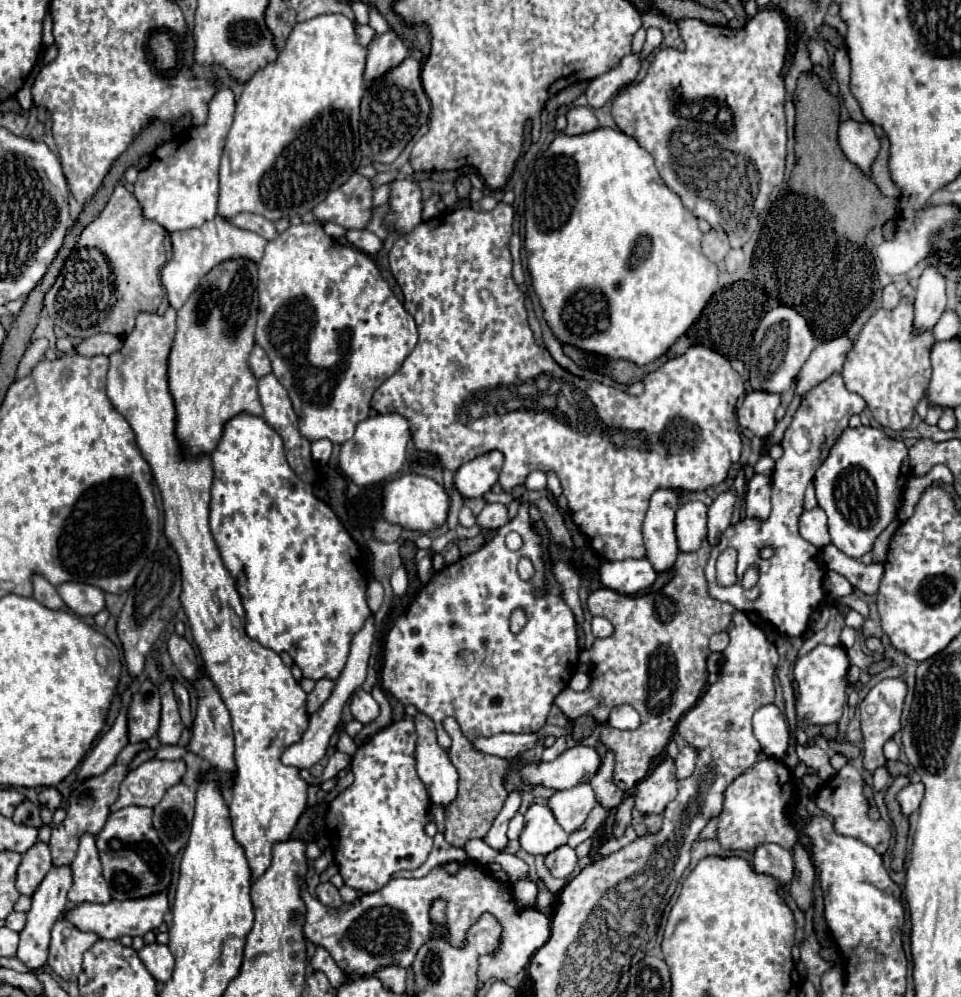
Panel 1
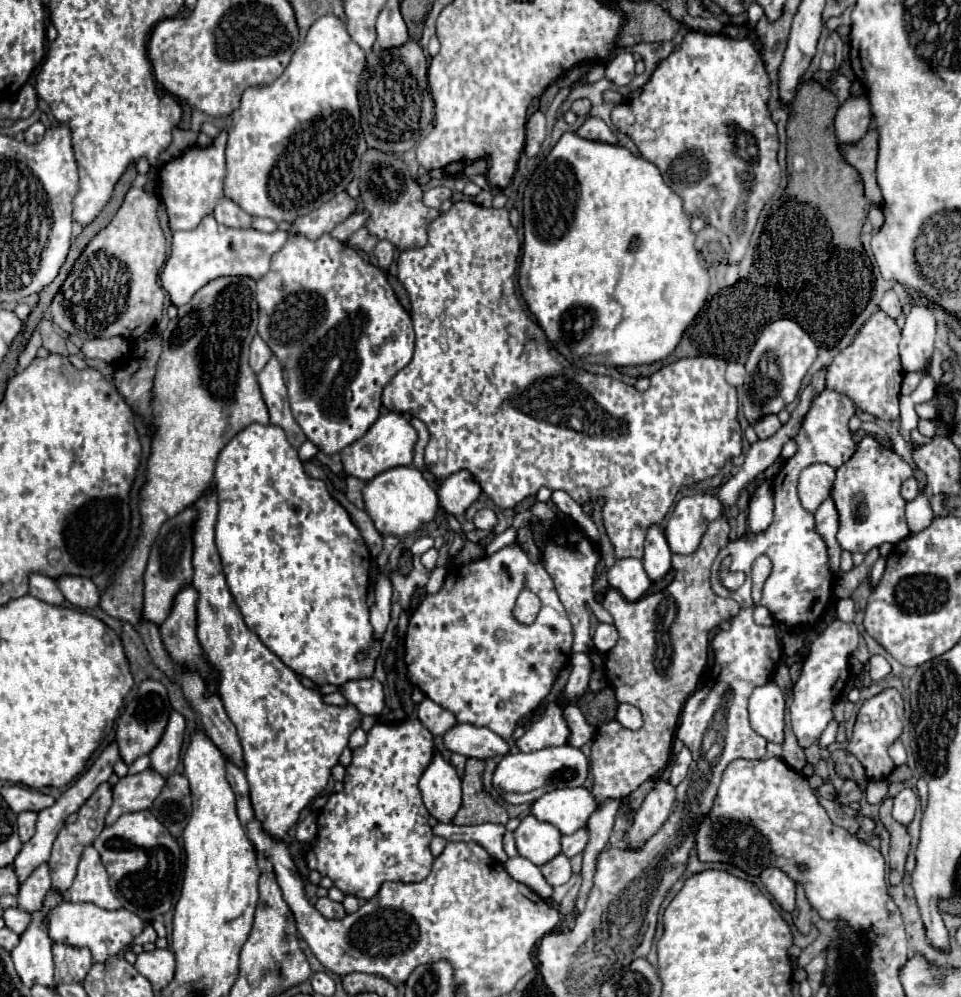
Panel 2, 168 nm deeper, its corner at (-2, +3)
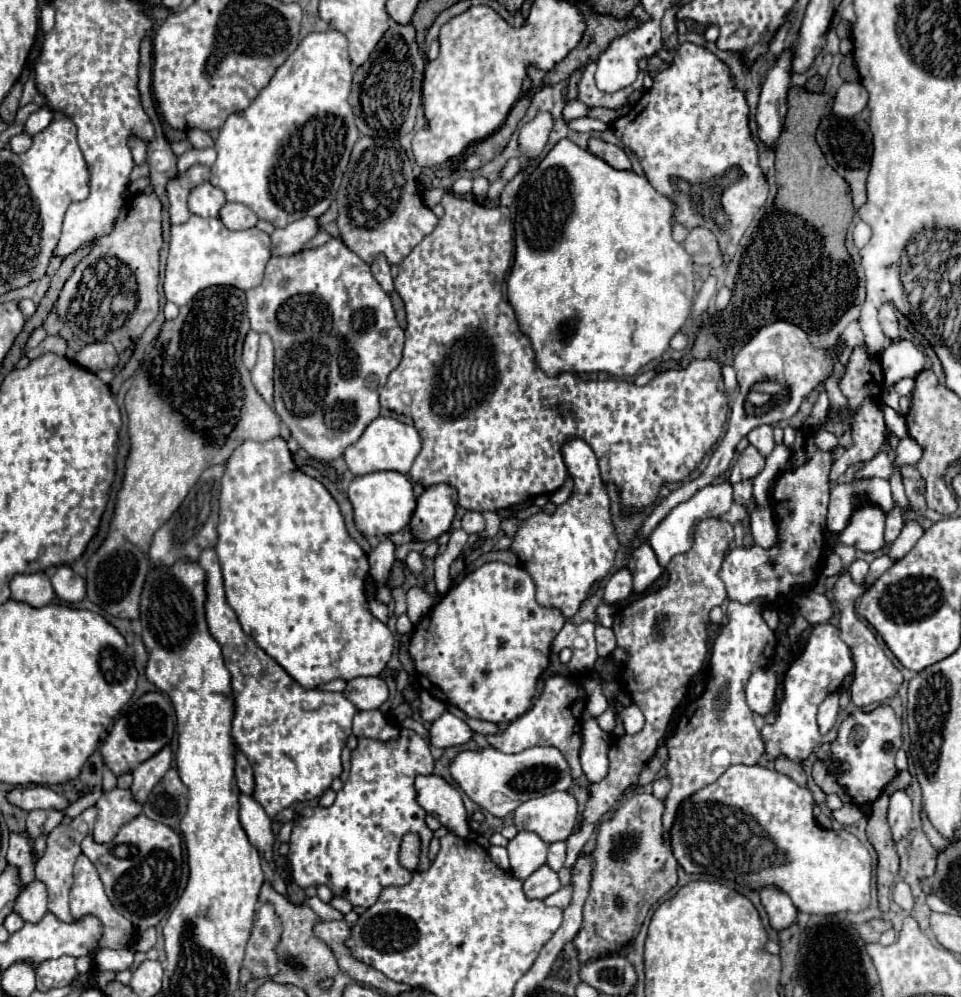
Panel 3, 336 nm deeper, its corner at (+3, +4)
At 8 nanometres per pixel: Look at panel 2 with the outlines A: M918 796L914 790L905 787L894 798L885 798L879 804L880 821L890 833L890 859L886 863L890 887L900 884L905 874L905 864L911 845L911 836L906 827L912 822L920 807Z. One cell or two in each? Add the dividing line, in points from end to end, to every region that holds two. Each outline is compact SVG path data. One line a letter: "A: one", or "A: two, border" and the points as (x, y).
A: two, border (893, 798), (890, 811), (891, 816), (906, 826)

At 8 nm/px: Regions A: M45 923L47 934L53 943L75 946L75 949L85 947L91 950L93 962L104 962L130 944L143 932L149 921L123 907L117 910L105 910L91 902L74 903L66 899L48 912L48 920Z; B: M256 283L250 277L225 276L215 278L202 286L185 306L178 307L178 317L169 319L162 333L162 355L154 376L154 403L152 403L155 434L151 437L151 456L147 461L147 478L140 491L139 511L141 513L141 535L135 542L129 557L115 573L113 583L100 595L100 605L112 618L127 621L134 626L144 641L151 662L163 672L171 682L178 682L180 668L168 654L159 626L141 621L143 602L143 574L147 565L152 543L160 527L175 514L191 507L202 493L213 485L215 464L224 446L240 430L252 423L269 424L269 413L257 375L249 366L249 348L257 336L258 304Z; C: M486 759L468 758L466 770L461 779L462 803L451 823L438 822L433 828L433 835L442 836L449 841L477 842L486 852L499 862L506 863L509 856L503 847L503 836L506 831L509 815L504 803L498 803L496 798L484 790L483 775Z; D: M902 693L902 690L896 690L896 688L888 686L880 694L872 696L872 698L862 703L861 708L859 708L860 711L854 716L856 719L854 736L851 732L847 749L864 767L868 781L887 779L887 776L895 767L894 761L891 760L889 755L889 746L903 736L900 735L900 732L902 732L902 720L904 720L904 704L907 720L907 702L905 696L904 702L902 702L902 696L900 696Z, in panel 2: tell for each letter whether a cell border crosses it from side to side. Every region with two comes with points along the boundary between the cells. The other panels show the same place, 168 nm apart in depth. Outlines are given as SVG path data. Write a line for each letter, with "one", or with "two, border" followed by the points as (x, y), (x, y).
A: one
B: one
C: two, border (451, 823), (473, 825), (476, 823), (496, 822), (504, 825)
D: one

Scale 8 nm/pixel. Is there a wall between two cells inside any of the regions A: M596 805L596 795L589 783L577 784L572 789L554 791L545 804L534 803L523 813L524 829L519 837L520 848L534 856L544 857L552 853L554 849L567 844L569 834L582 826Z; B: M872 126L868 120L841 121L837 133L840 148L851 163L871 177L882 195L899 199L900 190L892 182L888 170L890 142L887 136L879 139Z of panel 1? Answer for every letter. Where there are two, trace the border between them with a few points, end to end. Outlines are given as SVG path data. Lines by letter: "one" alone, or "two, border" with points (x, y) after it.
A: two, border (545, 803), (557, 823), (569, 833)
B: two, border (879, 139), (879, 148), (870, 165), (871, 176)

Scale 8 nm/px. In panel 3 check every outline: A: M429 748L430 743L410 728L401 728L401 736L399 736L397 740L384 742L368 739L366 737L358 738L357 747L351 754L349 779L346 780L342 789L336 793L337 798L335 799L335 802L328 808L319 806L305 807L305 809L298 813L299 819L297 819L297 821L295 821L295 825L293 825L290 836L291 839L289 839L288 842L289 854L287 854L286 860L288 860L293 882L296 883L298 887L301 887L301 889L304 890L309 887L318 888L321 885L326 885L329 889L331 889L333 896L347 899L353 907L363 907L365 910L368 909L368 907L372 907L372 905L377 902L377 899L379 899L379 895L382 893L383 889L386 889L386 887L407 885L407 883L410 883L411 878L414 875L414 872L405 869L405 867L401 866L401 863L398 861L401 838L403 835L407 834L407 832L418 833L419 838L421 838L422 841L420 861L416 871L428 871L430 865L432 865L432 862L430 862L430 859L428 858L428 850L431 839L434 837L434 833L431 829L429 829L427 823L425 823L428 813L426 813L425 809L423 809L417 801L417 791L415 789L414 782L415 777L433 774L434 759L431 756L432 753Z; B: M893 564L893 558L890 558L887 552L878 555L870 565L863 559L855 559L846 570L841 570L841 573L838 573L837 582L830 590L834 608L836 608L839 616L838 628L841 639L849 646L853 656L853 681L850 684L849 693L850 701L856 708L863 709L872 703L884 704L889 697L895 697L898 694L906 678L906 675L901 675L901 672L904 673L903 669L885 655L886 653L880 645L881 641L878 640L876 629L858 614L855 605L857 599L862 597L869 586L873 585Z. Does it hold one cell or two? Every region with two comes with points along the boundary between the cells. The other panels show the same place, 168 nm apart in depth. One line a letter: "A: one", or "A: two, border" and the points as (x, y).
A: one
B: two, border (870, 565), (862, 584), (855, 582), (846, 569)

